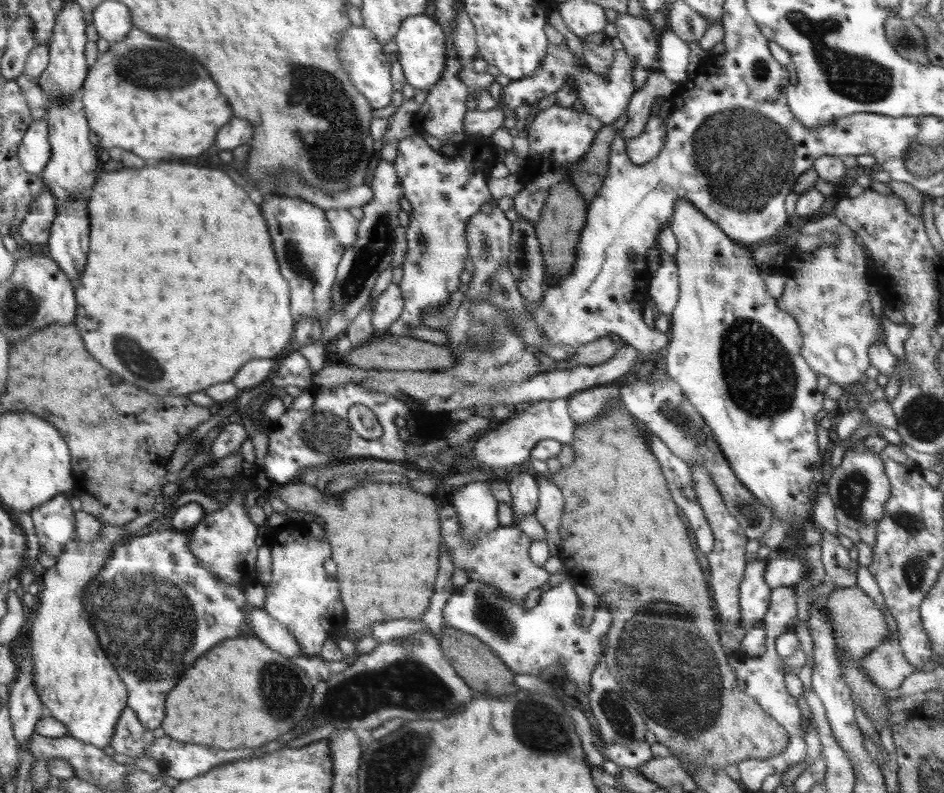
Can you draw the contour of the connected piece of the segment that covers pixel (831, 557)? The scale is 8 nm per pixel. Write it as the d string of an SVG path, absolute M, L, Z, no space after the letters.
M822 530L820 542L822 564L824 564L826 579L838 588L854 588L856 584L856 571L859 563L850 559L848 549L838 540L836 534Z

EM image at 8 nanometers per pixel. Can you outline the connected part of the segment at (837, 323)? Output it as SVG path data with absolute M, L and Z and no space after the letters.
M833 214L819 220L808 221L798 232L802 235L818 235L823 230L835 230L839 241L835 246L820 245L811 251L794 248L788 254L781 267L786 277L785 289L777 298L777 304L798 321L803 336L800 356L804 358L806 364L816 374L822 374L828 377L832 384L844 388L865 380L865 372L871 365L868 349L879 338L884 337L885 340L885 335L880 319L874 314L869 301L869 289L873 286L868 279L867 256L853 237L856 234L848 226L842 226L842 222Z

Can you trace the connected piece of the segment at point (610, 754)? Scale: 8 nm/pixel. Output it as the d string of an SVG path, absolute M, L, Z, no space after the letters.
M645 738L628 744L606 741L603 744L603 750L605 758L610 762L615 762L620 767L626 766L632 770L639 770L647 760L653 757L650 746Z

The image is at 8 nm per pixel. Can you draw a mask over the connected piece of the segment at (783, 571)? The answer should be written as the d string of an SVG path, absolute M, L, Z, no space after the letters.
M797 558L770 559L767 562L764 578L771 589L795 586L808 574L806 564Z

